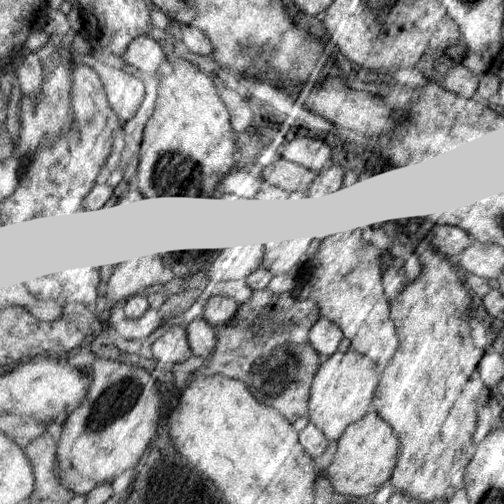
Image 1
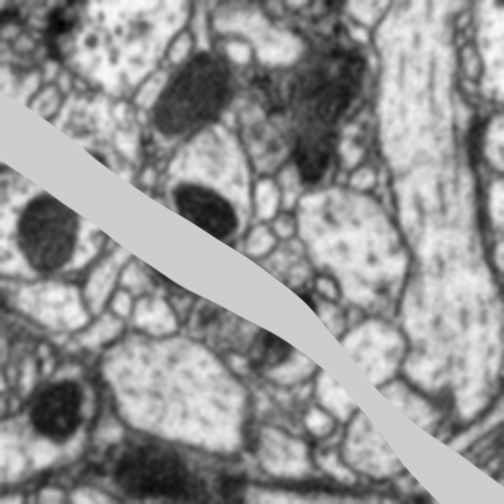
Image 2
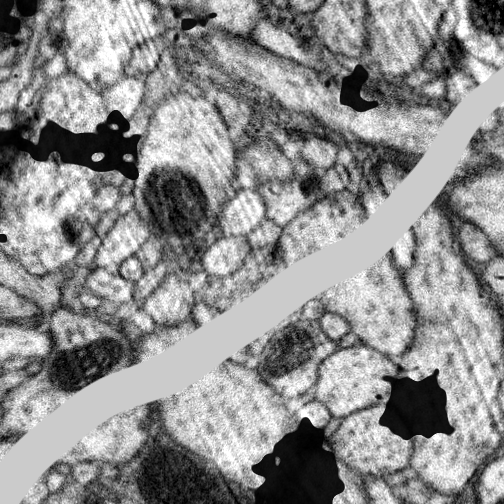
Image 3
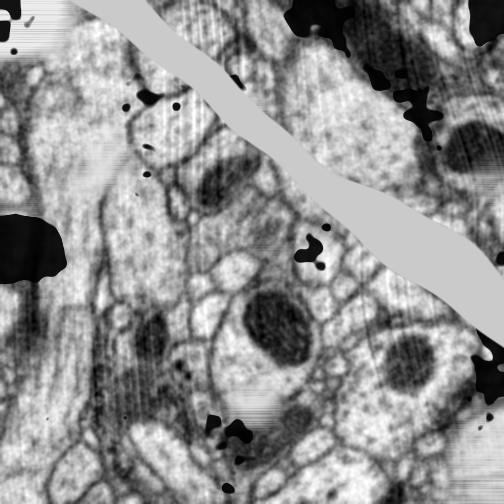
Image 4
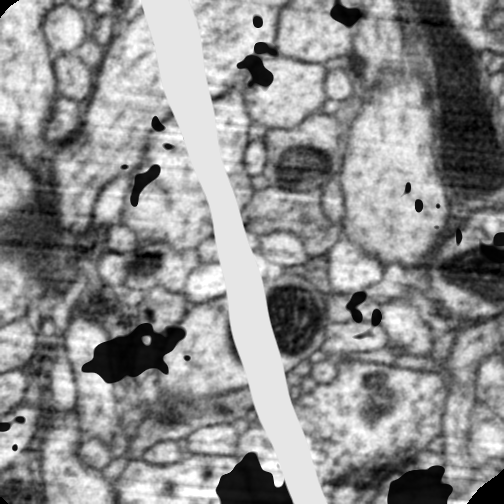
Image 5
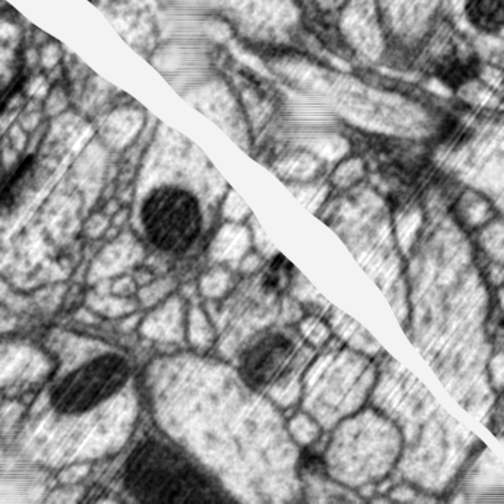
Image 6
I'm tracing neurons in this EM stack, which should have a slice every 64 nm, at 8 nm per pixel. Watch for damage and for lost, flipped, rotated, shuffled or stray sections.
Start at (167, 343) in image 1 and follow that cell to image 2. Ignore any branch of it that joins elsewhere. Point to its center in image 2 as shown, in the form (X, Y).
(155, 317)

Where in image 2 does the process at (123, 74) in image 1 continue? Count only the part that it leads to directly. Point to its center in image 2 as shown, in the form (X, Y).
(147, 99)

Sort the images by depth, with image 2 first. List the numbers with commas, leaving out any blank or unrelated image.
2, 4, 5, 3, 6, 1

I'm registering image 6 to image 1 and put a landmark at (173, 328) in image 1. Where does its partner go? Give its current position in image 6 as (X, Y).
(165, 309)

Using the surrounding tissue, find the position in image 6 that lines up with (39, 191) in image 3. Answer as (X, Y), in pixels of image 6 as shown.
(33, 216)

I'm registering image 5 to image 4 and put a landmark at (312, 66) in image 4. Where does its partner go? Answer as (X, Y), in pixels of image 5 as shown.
(398, 123)

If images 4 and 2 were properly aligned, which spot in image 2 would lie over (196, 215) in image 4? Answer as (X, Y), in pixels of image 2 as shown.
(308, 285)

